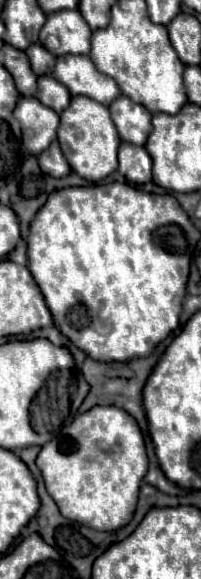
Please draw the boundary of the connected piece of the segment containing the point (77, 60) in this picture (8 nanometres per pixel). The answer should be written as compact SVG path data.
M76 54L60 56L56 60L52 76L58 82L62 82L72 96L82 94L104 106L108 106L120 94L118 84L110 76L98 72L88 56L76 56Z

